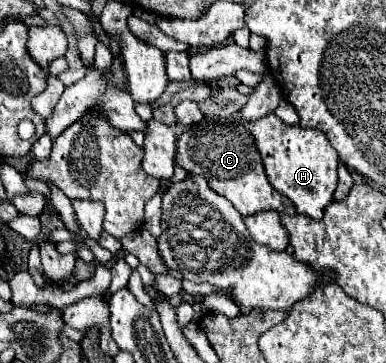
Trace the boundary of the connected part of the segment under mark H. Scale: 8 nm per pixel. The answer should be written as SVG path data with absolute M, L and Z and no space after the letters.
M267 114L255 122L247 122L247 130L255 138L255 146L263 158L265 174L273 188L287 196L297 212L313 220L321 220L325 206L333 202L337 188L337 152L319 130L305 130L301 126L283 124L275 114Z

